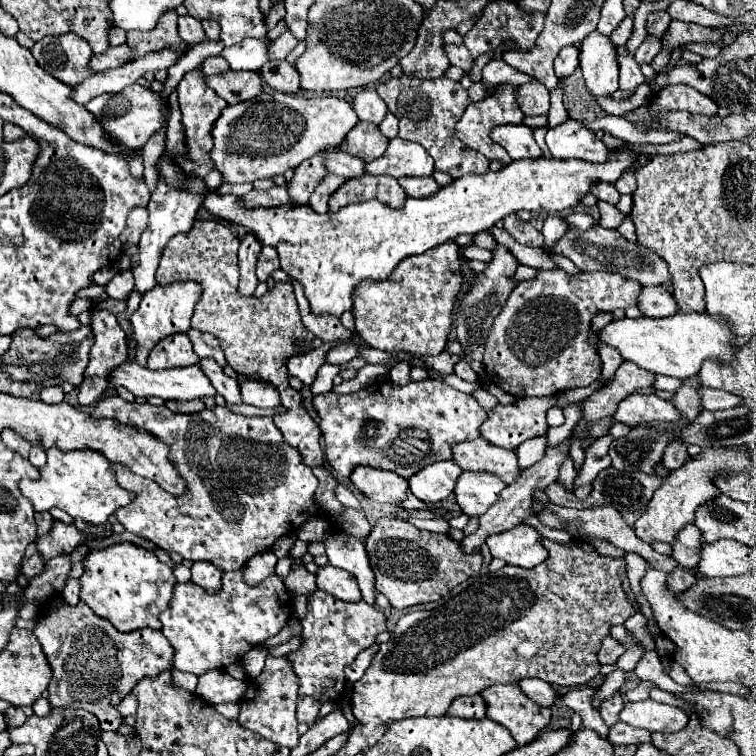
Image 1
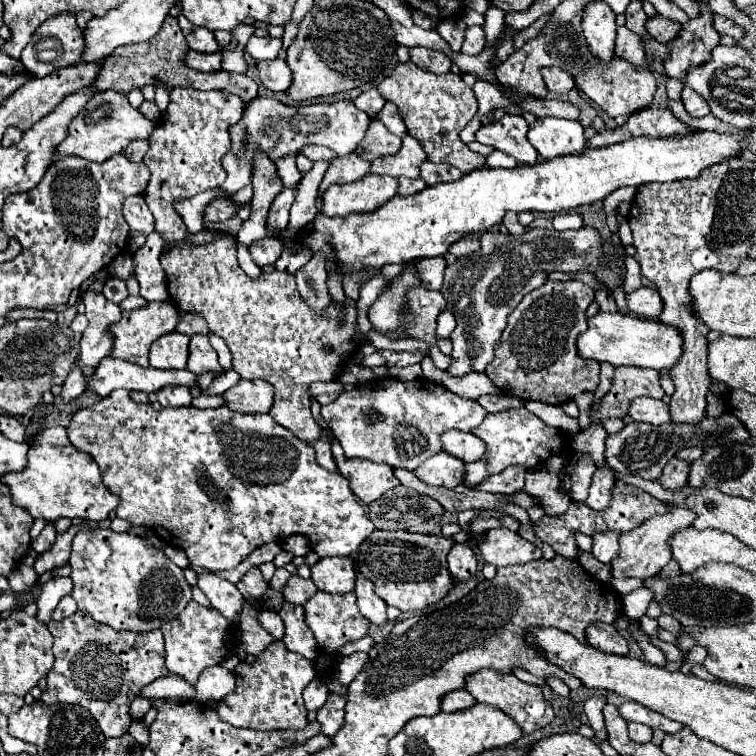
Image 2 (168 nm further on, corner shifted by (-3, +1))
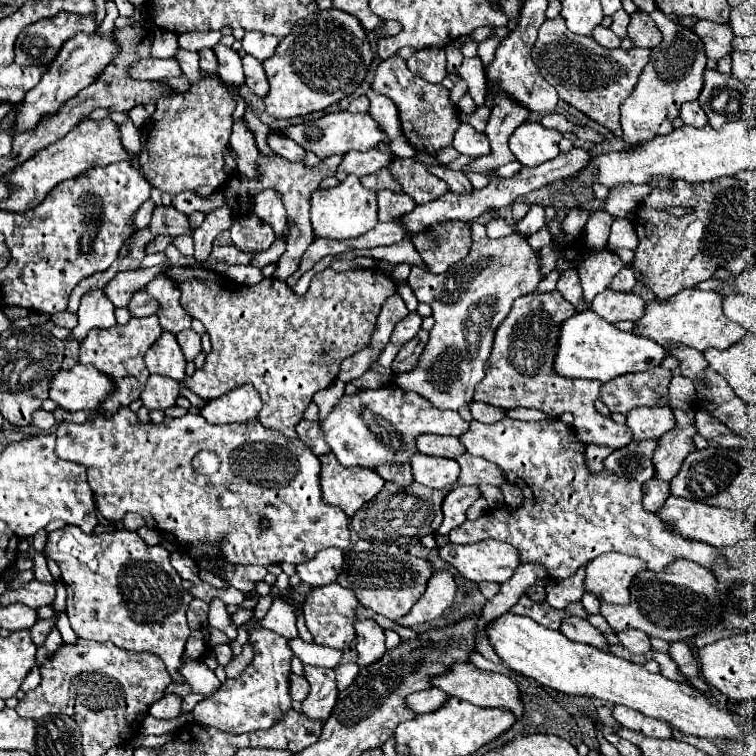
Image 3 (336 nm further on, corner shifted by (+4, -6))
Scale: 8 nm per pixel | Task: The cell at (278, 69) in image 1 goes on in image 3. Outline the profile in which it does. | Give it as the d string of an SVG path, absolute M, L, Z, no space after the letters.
M251 55L243 57L243 71L245 71L245 85L259 97L265 97L269 91L269 83L265 77L265 71L261 67L261 61L257 61Z

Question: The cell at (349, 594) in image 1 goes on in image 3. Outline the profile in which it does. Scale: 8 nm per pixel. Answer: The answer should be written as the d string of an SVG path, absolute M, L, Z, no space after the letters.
M321 549L311 561L297 565L297 575L301 577L301 581L313 587L323 587L337 581L341 567L343 567L341 549Z

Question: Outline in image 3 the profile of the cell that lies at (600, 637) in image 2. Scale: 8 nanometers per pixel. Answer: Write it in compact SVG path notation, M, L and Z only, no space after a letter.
M565 617L563 625L559 629L563 635L567 635L571 641L577 643L589 643L597 649L607 649L607 641L601 631L597 631L587 619L581 617Z

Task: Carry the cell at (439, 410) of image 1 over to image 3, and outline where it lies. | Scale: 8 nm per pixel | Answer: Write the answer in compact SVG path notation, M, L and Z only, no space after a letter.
M389 385L381 389L357 389L353 395L343 395L321 423L321 429L341 465L375 469L383 463L407 463L417 453L415 439L421 433L459 437L469 429L469 423L457 411L435 409L417 393L405 393Z

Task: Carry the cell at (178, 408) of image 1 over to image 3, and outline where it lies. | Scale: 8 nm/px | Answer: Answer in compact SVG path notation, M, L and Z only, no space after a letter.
M151 375L141 393L141 401L149 411L167 409L175 405L177 397L179 397L179 381L171 377L163 377L163 375Z

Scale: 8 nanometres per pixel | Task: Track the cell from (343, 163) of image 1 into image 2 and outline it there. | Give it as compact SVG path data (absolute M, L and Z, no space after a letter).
M306 146L306 148L302 148L302 154L304 154L306 158L310 158L312 162L316 162L316 160L332 162L332 160L338 156L338 154L334 154L334 150L322 148L322 146Z

